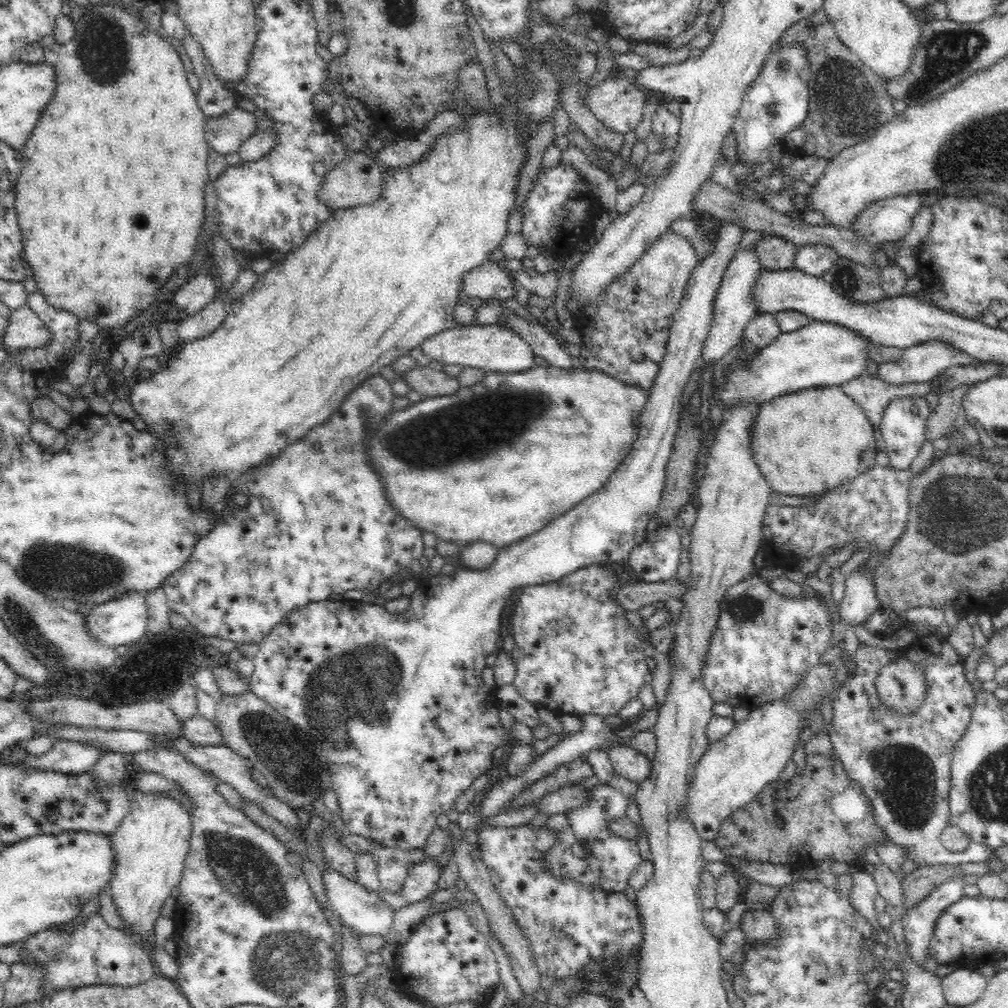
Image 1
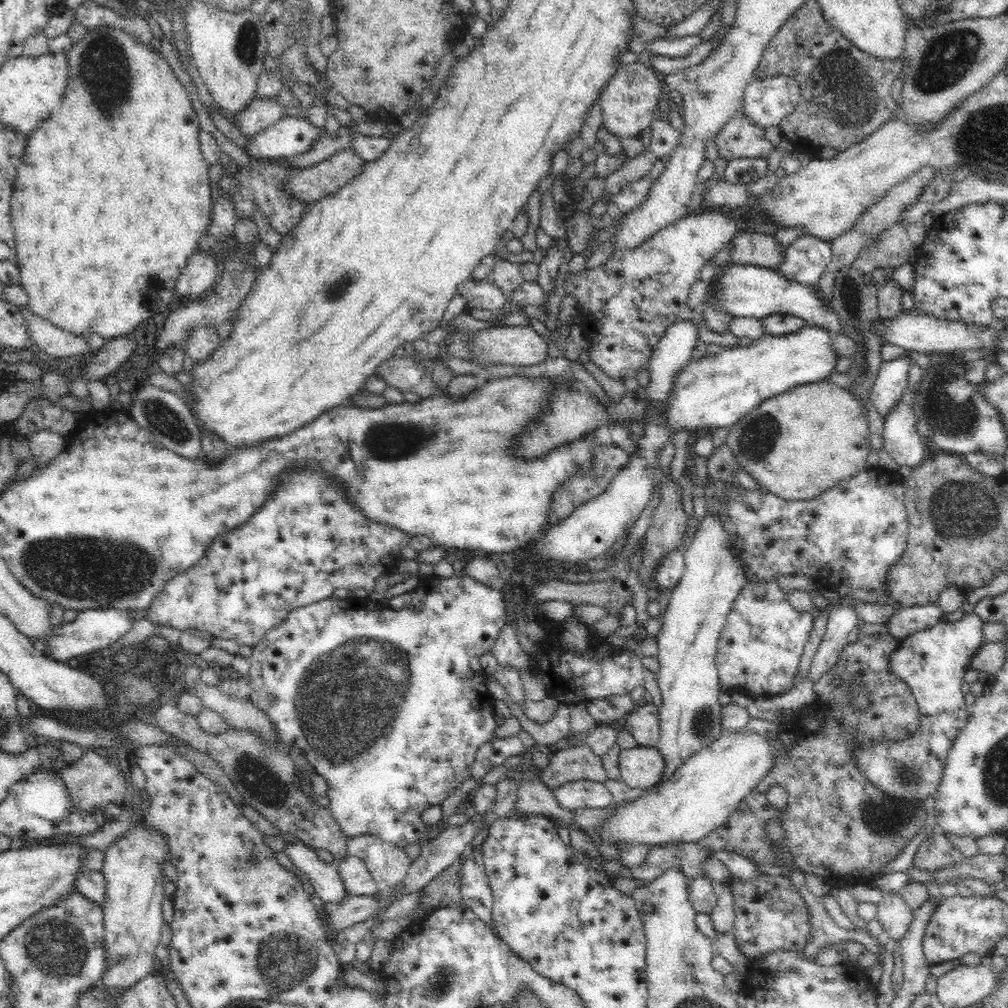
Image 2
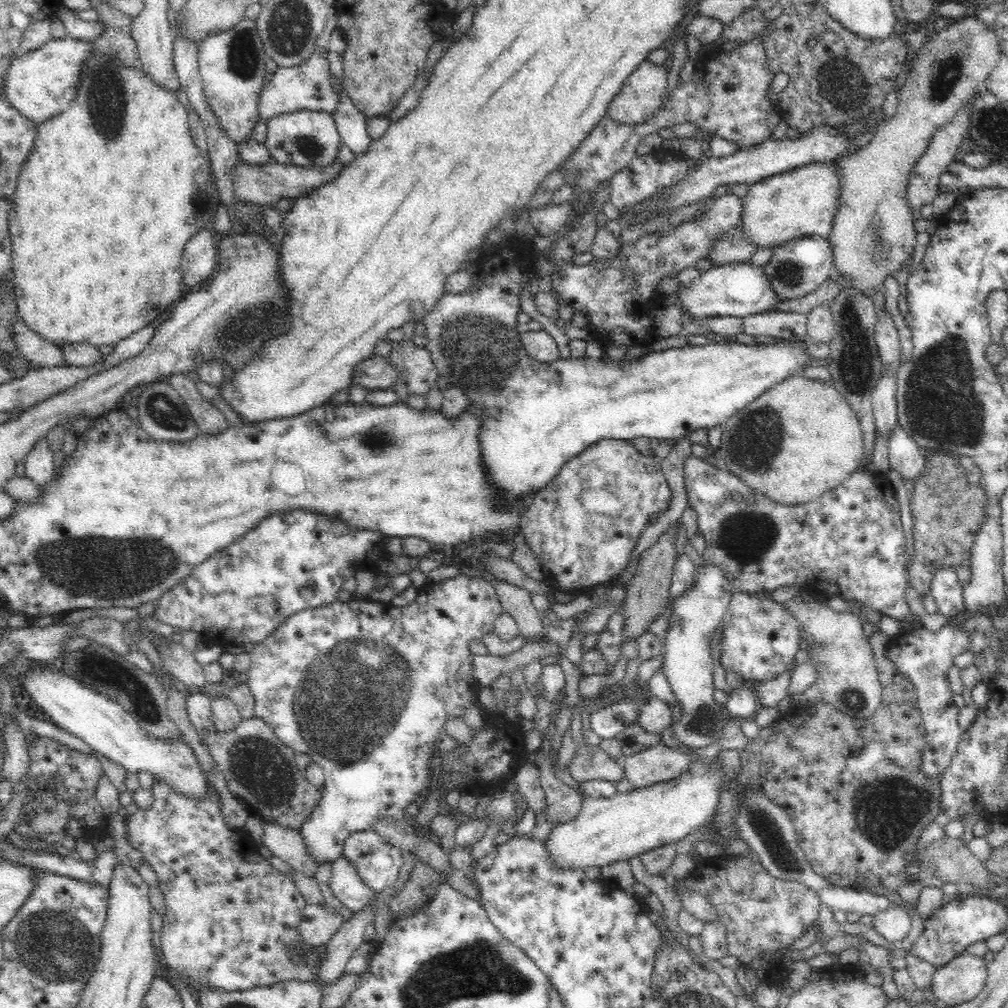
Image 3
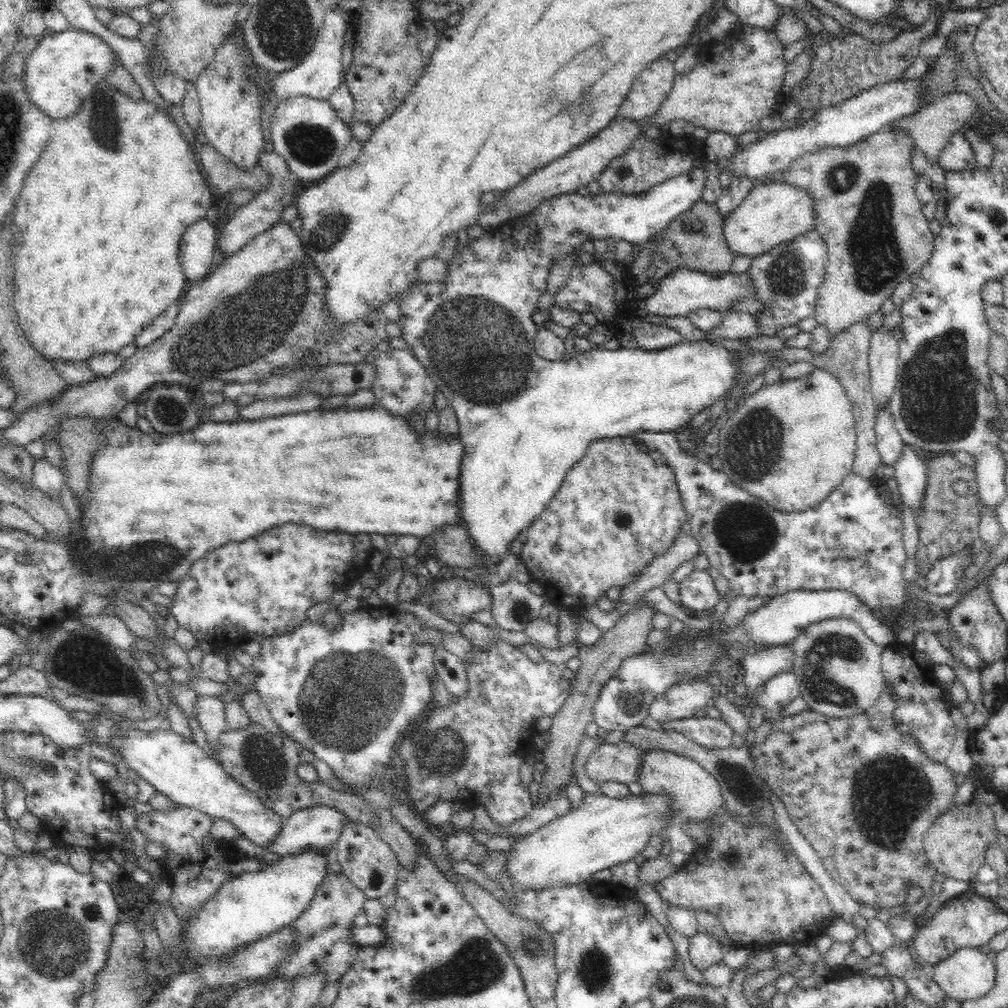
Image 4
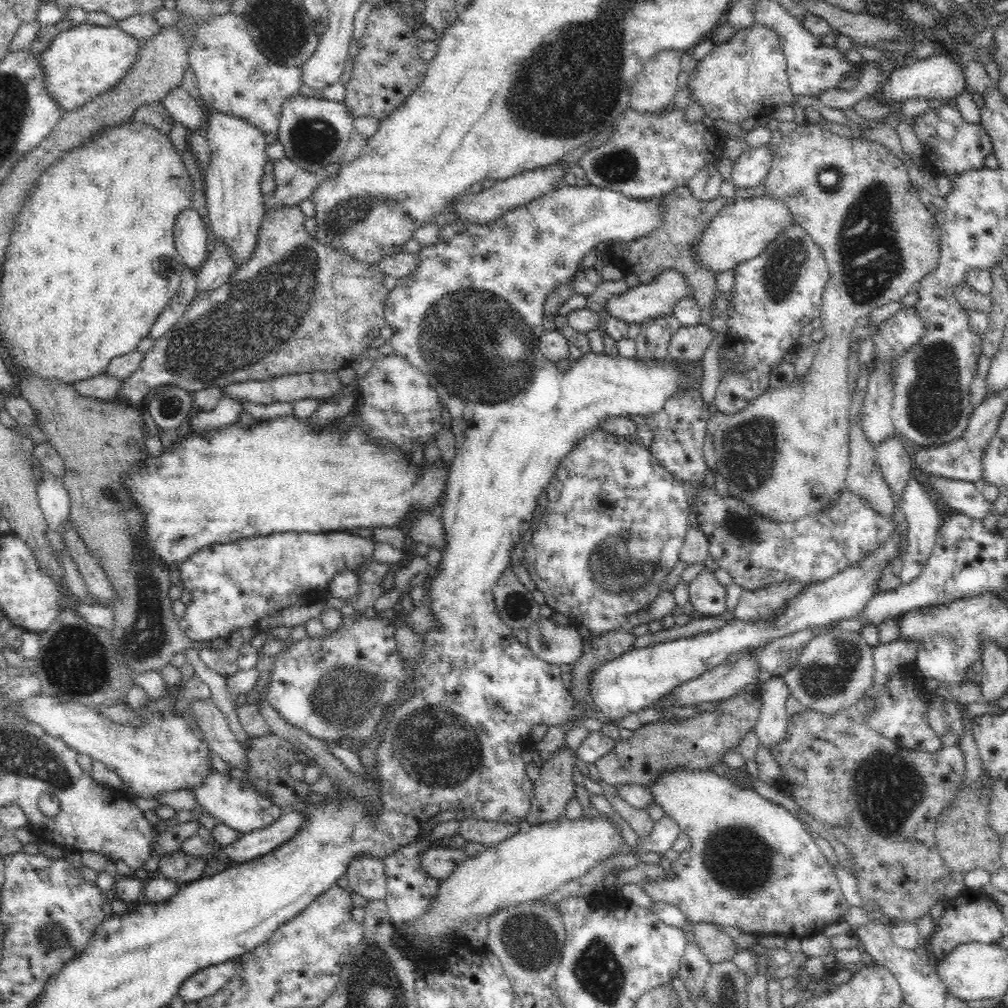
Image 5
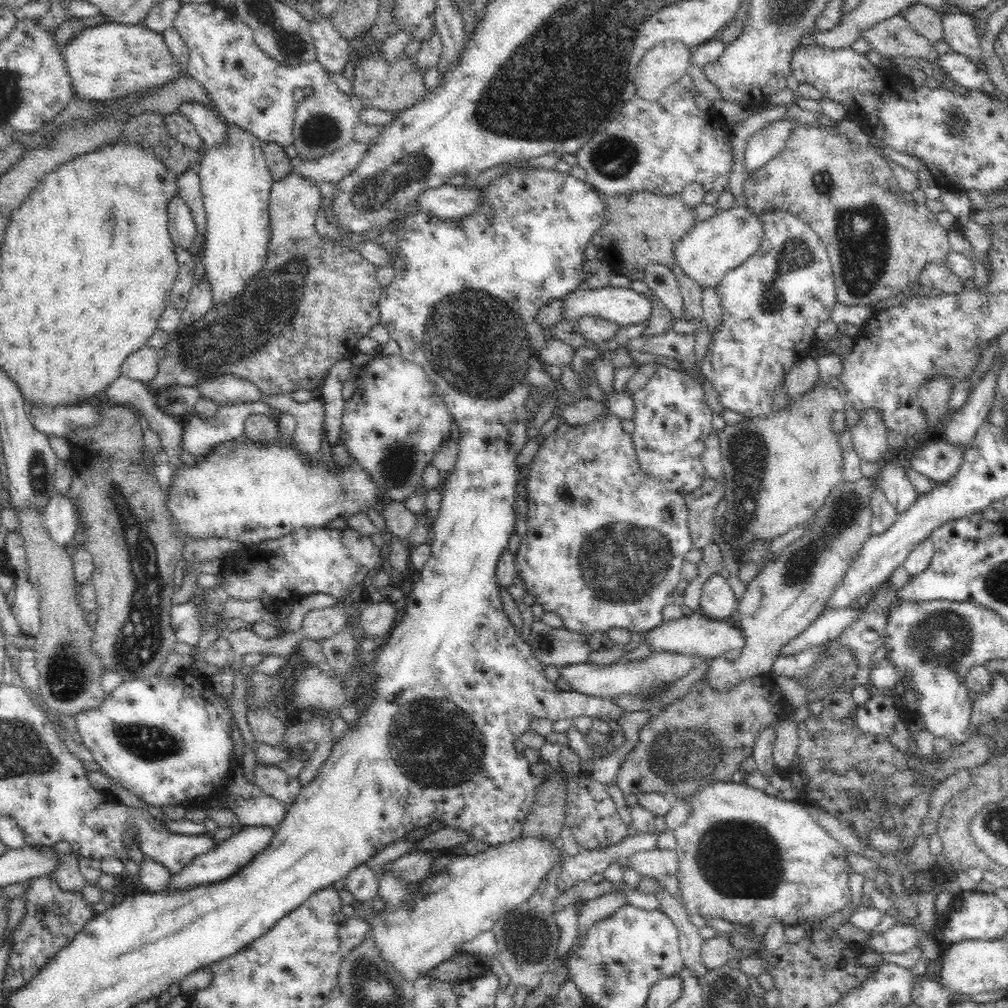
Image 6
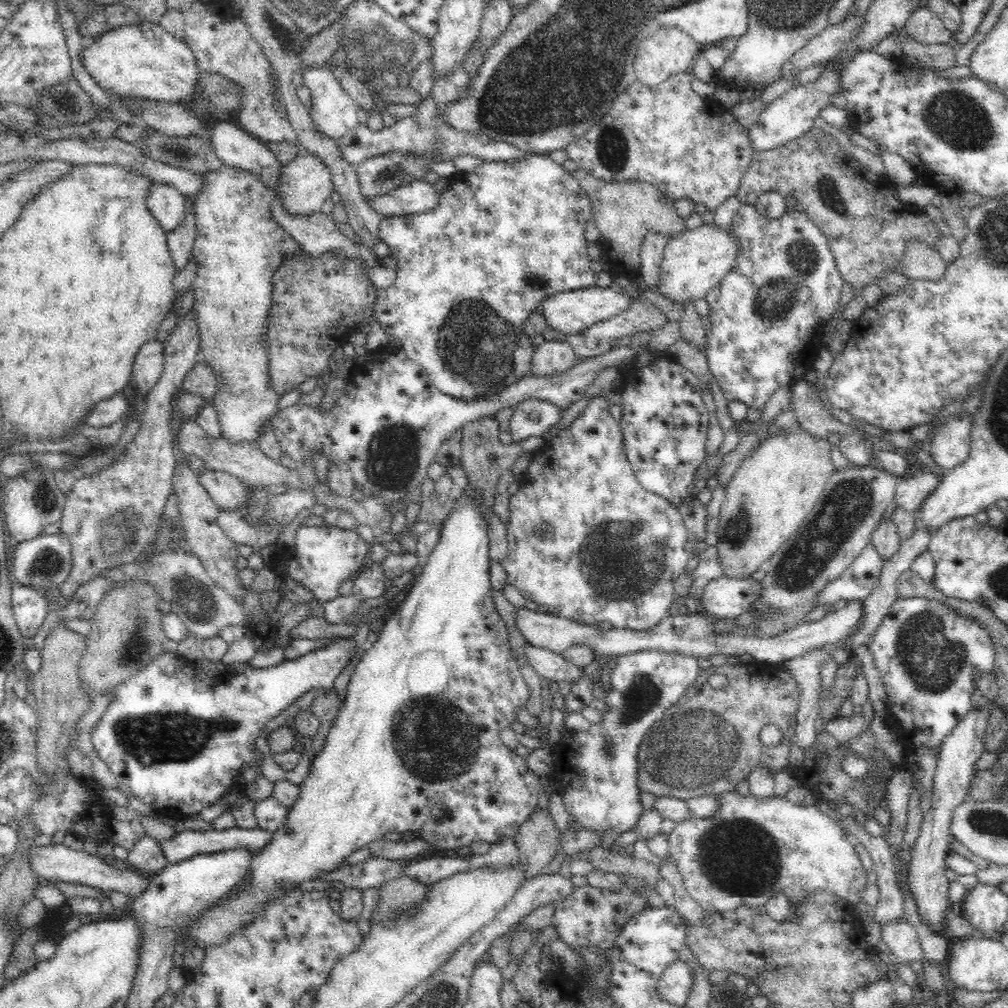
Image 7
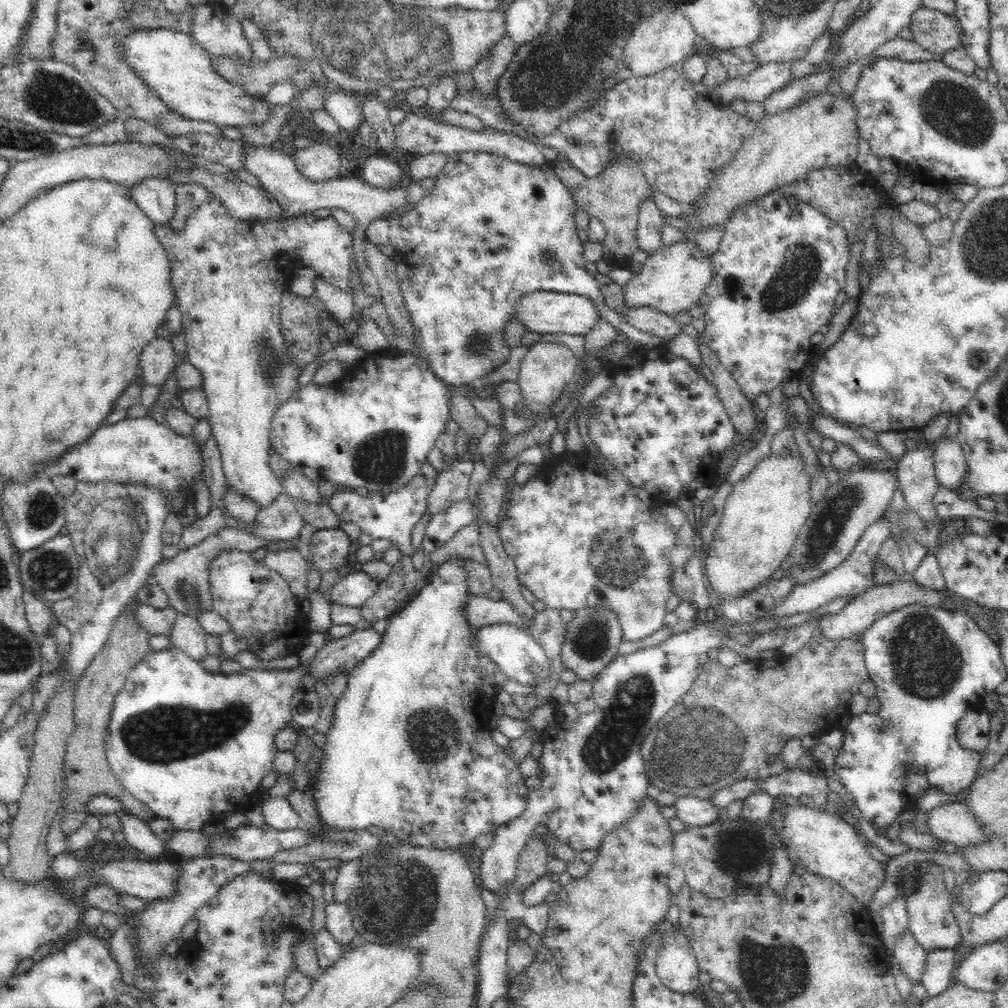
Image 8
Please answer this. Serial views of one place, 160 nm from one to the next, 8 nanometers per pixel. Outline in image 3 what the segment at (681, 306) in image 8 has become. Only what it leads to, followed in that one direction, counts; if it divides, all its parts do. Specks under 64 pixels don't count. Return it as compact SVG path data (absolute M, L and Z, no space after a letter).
M834 162L806 164L754 183L743 199L740 228L758 247L778 247L800 237L829 239L839 209L841 183Z

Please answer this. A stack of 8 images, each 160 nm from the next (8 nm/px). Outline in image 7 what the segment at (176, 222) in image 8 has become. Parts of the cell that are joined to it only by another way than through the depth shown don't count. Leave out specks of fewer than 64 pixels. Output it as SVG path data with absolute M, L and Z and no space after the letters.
M194 196L187 197L187 213L183 222L184 226L167 234L167 247L175 264L175 272L180 272L188 264L196 240L195 213L192 213L190 199L194 199Z

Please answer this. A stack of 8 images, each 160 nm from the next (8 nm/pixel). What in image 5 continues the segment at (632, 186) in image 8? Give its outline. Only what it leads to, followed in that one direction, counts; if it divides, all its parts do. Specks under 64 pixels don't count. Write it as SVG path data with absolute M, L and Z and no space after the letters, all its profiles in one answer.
M682 185L667 193L665 202L667 210L662 226L652 234L648 234L646 238L638 238L632 242L608 242L609 247L606 252L609 257L608 262L613 263L625 275L636 274L644 284L652 282L663 270L679 270L687 278L689 296L704 310L710 309L715 301L714 296L718 293L718 274L695 261L693 248L708 230L710 221L724 208L726 198L718 196L709 201L701 201L692 196L687 185Z

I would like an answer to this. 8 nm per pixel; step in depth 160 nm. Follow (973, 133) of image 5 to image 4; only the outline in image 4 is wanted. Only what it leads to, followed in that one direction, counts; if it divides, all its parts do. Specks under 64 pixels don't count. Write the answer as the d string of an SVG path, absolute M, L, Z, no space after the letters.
M958 132L950 138L948 148L941 150L940 167L946 171L971 171L977 169L972 148L966 141L964 132Z

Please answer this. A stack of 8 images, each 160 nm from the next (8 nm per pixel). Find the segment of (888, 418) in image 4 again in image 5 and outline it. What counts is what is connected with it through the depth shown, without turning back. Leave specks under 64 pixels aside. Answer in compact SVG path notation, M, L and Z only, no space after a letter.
M896 435L884 438L875 446L878 467L883 472L883 479L894 496L901 498L904 486L910 478L912 460L910 454Z

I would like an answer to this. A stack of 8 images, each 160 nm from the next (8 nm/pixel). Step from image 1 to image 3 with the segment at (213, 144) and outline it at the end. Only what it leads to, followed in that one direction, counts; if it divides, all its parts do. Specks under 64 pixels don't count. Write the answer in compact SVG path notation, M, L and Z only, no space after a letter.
M314 51L307 61L298 66L278 67L272 75L272 80L264 84L258 99L259 121L268 121L270 117L292 114L298 110L326 112L333 116L338 108L339 97L334 94L328 75L326 53Z

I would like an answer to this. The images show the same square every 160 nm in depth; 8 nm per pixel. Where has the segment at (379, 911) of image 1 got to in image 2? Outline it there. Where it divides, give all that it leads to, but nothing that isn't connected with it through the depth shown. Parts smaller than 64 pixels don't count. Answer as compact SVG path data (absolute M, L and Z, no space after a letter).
M302 841L298 844L286 845L286 852L290 860L312 882L315 894L325 904L339 905L349 894L338 872L338 866L333 863L323 862L313 847L306 846Z

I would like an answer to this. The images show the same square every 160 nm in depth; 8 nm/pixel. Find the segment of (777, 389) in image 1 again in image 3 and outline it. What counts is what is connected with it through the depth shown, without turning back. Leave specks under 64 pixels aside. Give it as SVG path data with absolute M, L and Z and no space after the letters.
M515 236L512 239L506 239L501 244L497 244L495 249L491 251L484 250L476 260L477 269L475 277L477 278L477 287L471 293L450 294L446 293L437 302L436 306L429 310L425 317L420 321L423 334L427 338L426 348L430 351L432 360L436 360L437 372L448 375L448 381L453 382L456 386L461 386L465 390L465 395L474 406L477 406L483 414L481 422L481 431L479 439L481 442L482 458L487 468L487 474L491 478L491 482L495 484L501 502L516 502L518 498L524 500L529 498L533 500L533 496L542 490L558 474L564 462L574 458L580 454L582 450L586 450L592 443L598 442L604 438L614 440L631 440L640 436L646 438L660 438L662 440L670 440L686 437L690 432L698 429L709 429L715 426L723 426L723 424L733 417L740 409L743 409L749 402L755 401L761 394L770 390L773 386L780 385L786 382L788 378L801 376L803 368L811 365L810 361L814 358L809 358L807 355L807 342L810 341L807 337L800 340L779 339L773 344L756 343L756 344L740 344L740 343L715 343L706 346L687 345L683 348L668 348L662 352L647 350L642 353L640 358L635 358L629 363L620 363L619 361L604 362L600 359L592 359L589 357L572 358L568 357L563 361L552 363L539 363L538 361L528 357L526 351L522 349L522 343L518 339L518 331L522 328L516 327L516 314L520 312L520 303L518 303L518 292L522 286L527 286L530 276L532 276L531 263L536 260L529 251L529 245L532 241L522 237Z

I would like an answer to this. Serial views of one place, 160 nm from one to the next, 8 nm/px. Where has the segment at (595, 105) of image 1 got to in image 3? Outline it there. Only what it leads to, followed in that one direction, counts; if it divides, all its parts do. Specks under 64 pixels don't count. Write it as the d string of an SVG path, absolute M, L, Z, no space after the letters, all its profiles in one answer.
M650 61L640 62L632 70L630 76L622 82L620 92L608 104L606 116L617 124L626 124L627 126L640 126L640 124L648 122L650 117L654 117L654 114L662 108L661 98L663 91L666 90L668 73L667 64L656 65Z

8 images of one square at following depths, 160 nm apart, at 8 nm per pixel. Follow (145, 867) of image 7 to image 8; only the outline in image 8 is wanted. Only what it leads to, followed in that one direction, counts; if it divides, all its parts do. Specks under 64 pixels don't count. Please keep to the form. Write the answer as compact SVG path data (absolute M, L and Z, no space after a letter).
M118 814L123 824L123 834L126 845L130 845L136 852L144 854L147 860L160 860L167 857L165 844L150 828L134 815Z

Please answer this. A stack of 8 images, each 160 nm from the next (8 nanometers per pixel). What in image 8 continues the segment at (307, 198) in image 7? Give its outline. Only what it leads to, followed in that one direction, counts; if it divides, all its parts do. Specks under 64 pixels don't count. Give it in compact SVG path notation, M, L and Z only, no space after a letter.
M314 144L298 149L294 154L294 163L298 172L309 182L330 182L341 177L340 151L331 144Z

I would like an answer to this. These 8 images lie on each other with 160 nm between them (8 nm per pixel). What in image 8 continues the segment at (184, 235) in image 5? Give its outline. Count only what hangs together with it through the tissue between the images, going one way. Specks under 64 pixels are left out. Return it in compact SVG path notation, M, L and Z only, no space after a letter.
M149 177L129 187L132 200L158 226L168 226L176 212L176 184L168 179Z

